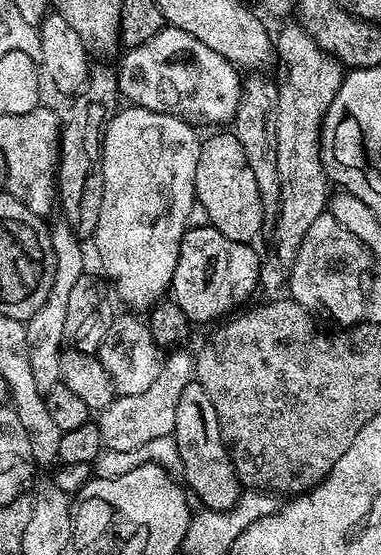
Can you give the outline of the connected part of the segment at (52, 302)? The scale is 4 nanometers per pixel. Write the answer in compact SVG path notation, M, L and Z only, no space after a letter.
M59 222L58 225L53 225L50 228L50 238L52 240L52 254L56 258L56 274L52 282L52 290L48 294L44 306L40 306L40 310L36 310L36 314L32 314L29 320L25 321L33 377L43 389L56 386L63 379L64 360L58 355L62 352L62 346L64 347L68 296L72 291L72 286L79 281L88 268L82 261L83 241L65 222Z

